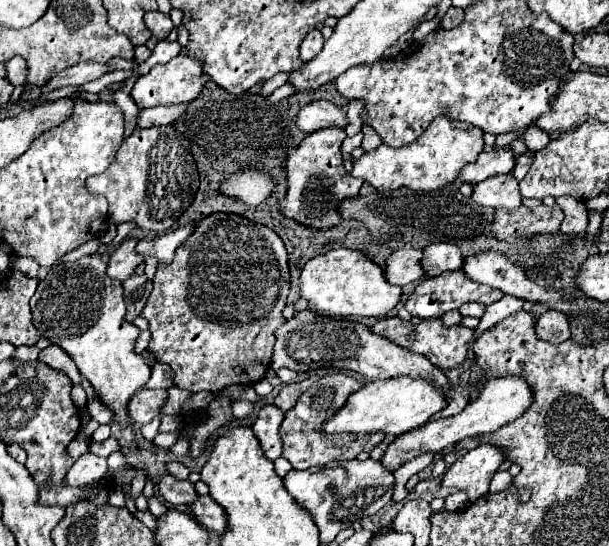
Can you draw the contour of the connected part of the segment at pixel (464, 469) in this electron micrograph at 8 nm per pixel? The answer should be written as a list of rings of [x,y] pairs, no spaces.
[[[480,444],[448,468],[448,472],[442,476],[442,486],[458,488],[468,494],[470,502],[474,502],[476,498],[488,494],[490,480],[502,462],[504,456],[496,446]]]

